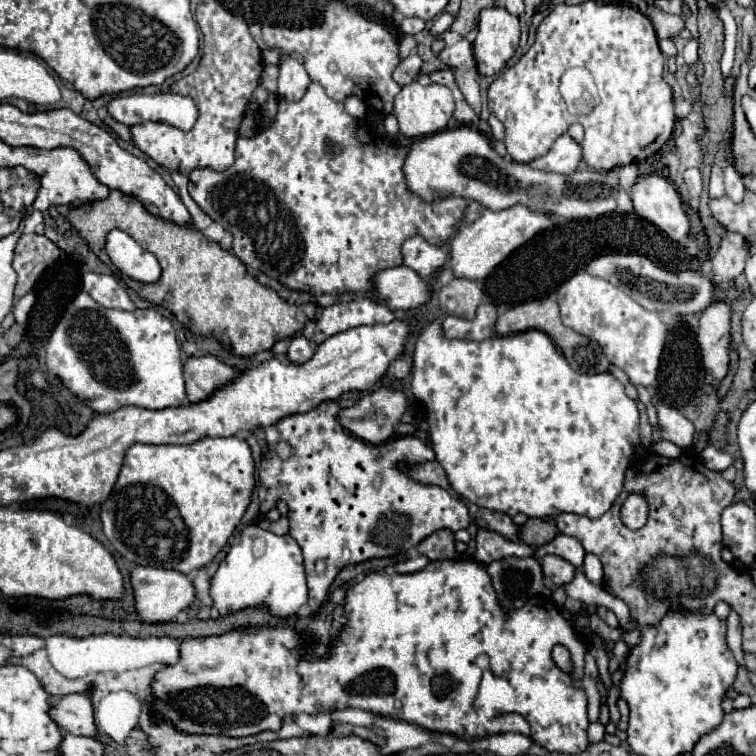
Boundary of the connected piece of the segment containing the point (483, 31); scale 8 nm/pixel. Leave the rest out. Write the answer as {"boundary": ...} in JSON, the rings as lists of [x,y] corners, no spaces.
{"boundary":[[[503,6],[485,8],[479,16],[479,32],[473,42],[473,54],[479,74],[493,76],[519,46],[519,18]]]}

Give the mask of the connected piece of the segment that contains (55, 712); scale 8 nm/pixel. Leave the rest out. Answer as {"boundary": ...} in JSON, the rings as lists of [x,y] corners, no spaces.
{"boundary":[[[69,694],[51,700],[51,718],[59,722],[59,728],[75,736],[97,736],[97,724],[93,716],[93,702],[85,694]]]}

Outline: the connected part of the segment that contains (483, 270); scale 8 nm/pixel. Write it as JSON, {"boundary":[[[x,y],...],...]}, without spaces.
{"boundary":[[[469,202],[461,222],[459,230],[451,240],[451,252],[449,252],[449,266],[457,278],[469,278],[469,280],[485,280],[495,266],[499,266],[515,248],[523,246],[527,240],[531,240],[537,232],[545,230],[551,224],[549,216],[543,212],[533,212],[525,206],[511,206],[501,212],[493,212],[479,202]]]}

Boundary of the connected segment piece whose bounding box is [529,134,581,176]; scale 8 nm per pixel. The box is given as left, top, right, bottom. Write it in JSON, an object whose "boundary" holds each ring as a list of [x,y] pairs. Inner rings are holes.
{"boundary":[[[563,134],[555,140],[555,144],[545,156],[531,160],[529,166],[537,170],[549,170],[549,172],[559,172],[569,176],[575,172],[579,162],[581,162],[581,146],[573,138]]]}

